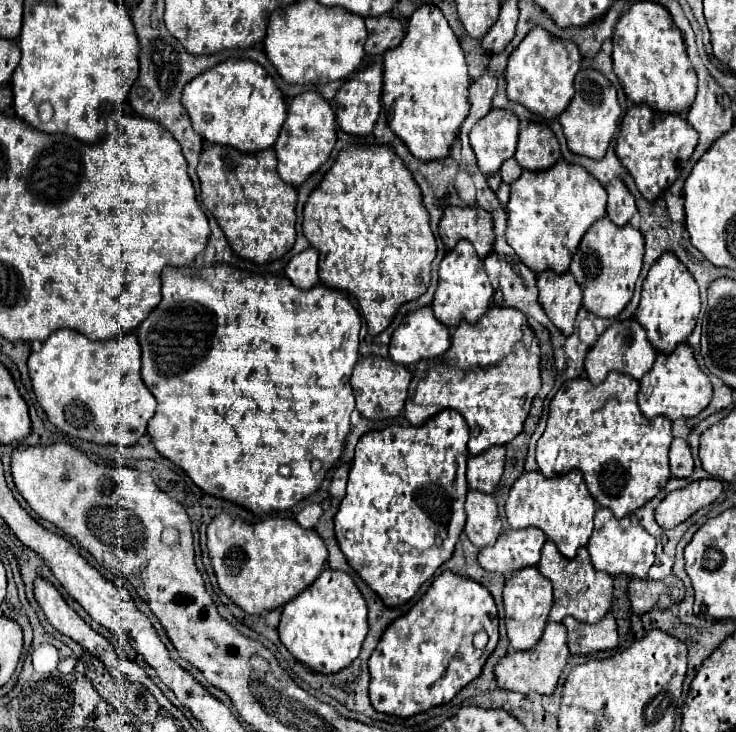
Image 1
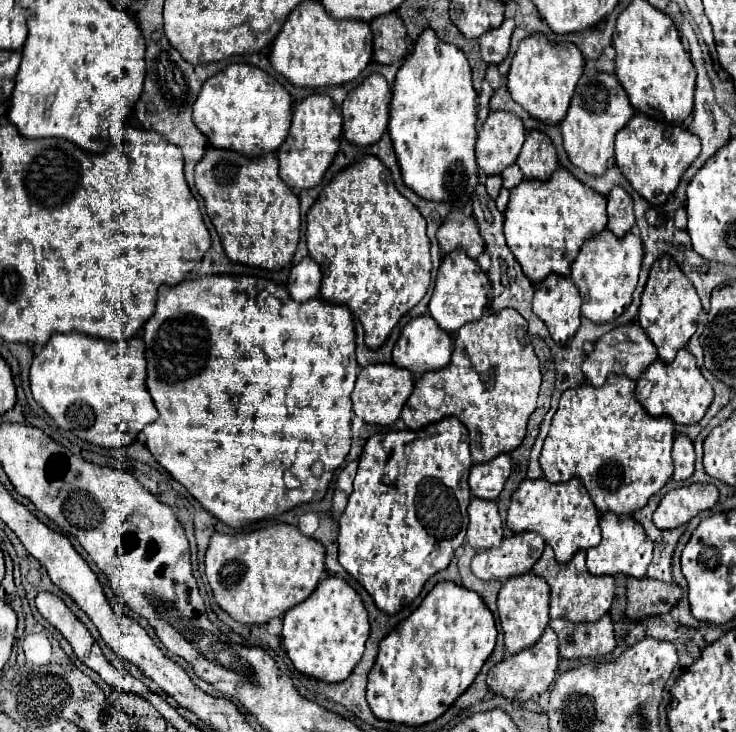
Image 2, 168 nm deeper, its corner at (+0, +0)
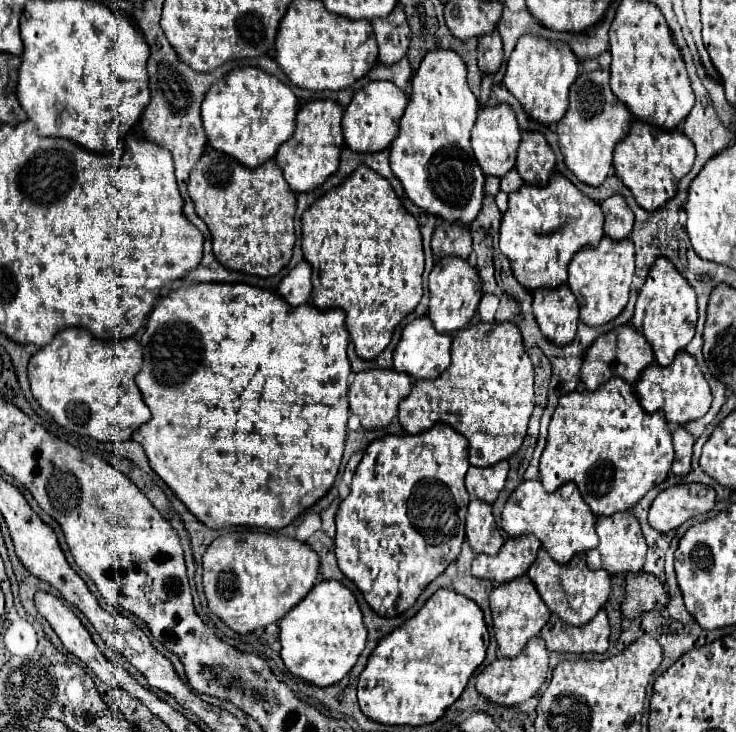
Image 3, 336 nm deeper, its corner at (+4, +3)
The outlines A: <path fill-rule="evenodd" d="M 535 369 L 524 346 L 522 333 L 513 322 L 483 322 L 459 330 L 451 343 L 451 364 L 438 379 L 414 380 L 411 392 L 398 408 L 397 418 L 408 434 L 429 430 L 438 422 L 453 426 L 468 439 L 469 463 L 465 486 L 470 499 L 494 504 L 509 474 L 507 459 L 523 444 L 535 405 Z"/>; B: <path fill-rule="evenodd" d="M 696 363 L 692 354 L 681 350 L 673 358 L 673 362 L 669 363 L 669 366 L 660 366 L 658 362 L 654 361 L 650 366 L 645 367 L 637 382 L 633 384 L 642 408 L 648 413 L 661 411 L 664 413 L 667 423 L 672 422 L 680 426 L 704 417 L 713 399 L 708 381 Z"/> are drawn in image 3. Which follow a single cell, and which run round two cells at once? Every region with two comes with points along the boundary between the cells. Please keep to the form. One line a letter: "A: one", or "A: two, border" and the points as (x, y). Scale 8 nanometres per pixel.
A: two, border (506, 460), (501, 459), (491, 465), (482, 467), (471, 466)
B: one

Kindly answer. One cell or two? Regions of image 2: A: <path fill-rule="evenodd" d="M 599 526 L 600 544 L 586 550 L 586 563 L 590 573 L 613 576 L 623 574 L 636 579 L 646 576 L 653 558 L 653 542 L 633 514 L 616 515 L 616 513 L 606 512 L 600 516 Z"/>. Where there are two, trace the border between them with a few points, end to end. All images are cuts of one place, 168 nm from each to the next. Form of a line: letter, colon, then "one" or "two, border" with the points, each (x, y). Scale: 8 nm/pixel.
A: one

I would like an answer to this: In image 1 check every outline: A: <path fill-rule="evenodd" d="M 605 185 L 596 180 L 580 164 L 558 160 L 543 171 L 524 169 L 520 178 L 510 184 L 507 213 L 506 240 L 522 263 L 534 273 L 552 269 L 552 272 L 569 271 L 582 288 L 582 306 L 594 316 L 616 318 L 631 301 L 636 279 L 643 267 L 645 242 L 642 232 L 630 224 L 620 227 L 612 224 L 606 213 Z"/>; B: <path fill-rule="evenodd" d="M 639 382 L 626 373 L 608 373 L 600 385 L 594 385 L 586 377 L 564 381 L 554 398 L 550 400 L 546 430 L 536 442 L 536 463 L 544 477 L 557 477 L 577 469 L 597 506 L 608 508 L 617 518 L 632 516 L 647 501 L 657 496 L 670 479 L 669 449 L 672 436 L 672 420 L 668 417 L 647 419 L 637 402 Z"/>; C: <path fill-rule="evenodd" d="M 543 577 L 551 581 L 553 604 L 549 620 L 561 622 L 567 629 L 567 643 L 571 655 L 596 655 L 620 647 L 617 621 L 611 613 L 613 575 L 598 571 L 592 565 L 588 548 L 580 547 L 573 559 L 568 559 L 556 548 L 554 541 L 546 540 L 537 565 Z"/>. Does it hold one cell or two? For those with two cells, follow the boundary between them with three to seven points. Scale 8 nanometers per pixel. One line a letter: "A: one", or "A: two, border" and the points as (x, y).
A: two, border (606, 216), (596, 220), (585, 231), (571, 257), (568, 266), (569, 270)
B: one
C: two, border (610, 612), (593, 623), (580, 621), (571, 615), (567, 615), (560, 621)

